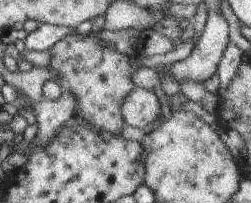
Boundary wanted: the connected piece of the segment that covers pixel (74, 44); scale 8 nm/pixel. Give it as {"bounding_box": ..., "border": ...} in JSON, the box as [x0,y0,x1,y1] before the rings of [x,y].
{"bounding_box":[46,32,141,136],"border":[[[71,32],[69,35],[64,35],[59,41],[56,41],[49,49],[50,58],[46,63],[46,68],[53,71],[57,75],[57,84],[61,89],[68,91],[73,97],[74,105],[74,120],[87,123],[93,130],[109,131],[111,136],[119,136],[121,129],[126,125],[120,112],[120,105],[124,97],[133,89],[134,83],[131,81],[132,72],[135,67],[141,67],[136,62],[136,56],[129,57],[125,54],[117,52],[115,48],[110,48],[105,42],[96,40],[94,33],[88,35],[77,34]]]}

